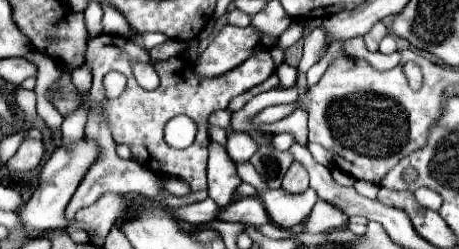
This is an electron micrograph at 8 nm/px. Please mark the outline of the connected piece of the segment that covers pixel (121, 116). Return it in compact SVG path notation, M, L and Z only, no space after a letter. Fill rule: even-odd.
M109 36L109 42L103 44L101 56L103 56L103 74L93 76L93 86L91 86L91 92L89 92L89 104L91 106L95 106L97 102L105 100L103 76L107 72L117 70L117 72L125 74L125 78L127 78L127 86L125 86L123 94L119 98L109 100L105 104L105 112L109 116L109 128L111 128L113 140L117 144L127 144L131 148L131 152L133 152L133 160L137 160L145 168L153 170L155 174L183 178L187 184L191 184L193 192L207 188L207 176L205 176L207 146L209 146L207 118L215 110L227 108L229 102L235 96L239 96L239 94L247 92L249 88L261 84L263 80L267 80L275 72L275 62L273 62L273 58L271 58L271 54L267 50L259 50L247 62L243 62L241 66L237 66L235 70L231 70L231 72L227 72L227 74L223 74L219 78L211 78L211 80L199 78L195 74L193 66L187 64L187 62L183 62L181 58L169 58L165 62L153 62L153 68L157 70L157 74L161 78L161 86L157 90L147 92L147 90L143 90L137 84L137 80L133 76L131 64L135 60L151 64L151 58L133 40L127 40L123 36ZM177 114L185 114L185 116L189 116L189 118L193 118L197 122L197 138L185 150L175 150L175 148L171 148L163 140L163 128L165 128L167 120L171 120Z

